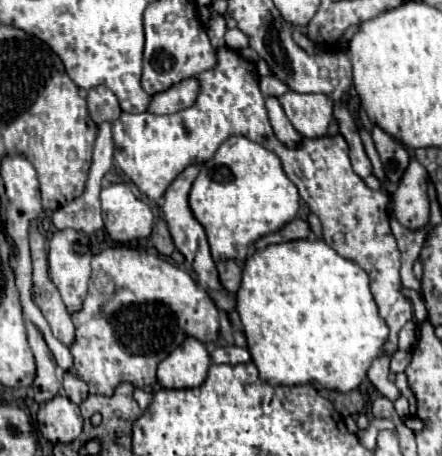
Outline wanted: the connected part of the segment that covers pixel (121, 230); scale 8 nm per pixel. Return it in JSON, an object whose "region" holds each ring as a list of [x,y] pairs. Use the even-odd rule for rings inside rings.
{"region":[[[111,183],[101,191],[101,211],[103,211],[103,223],[105,223],[107,233],[119,243],[127,243],[133,239],[145,239],[151,233],[153,213],[147,207],[147,203],[139,201],[133,195],[127,183]]]}

